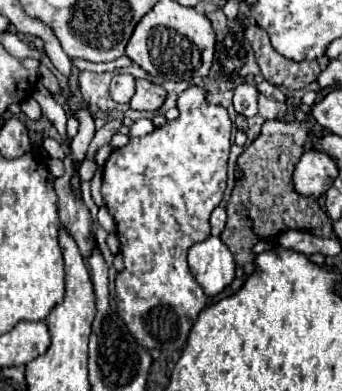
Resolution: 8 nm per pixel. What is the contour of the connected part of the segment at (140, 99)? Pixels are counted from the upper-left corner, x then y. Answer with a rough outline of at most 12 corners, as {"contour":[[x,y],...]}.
{"contour":[[136,80],[130,108],[154,112],[166,90],[150,80]]}

